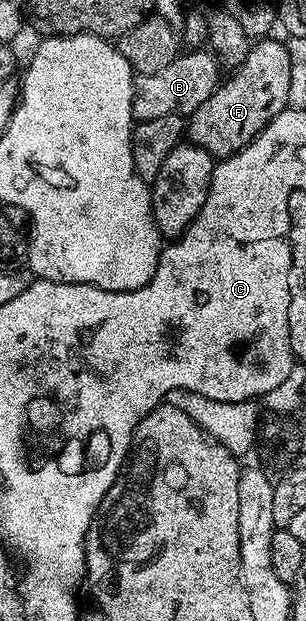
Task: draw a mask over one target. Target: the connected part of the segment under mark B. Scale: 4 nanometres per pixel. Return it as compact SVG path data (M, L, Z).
M191 48L180 53L161 72L141 74L135 78L135 99L133 115L138 121L153 120L153 116L169 116L182 114L189 116L215 91L220 81L221 63L214 53L207 48Z

